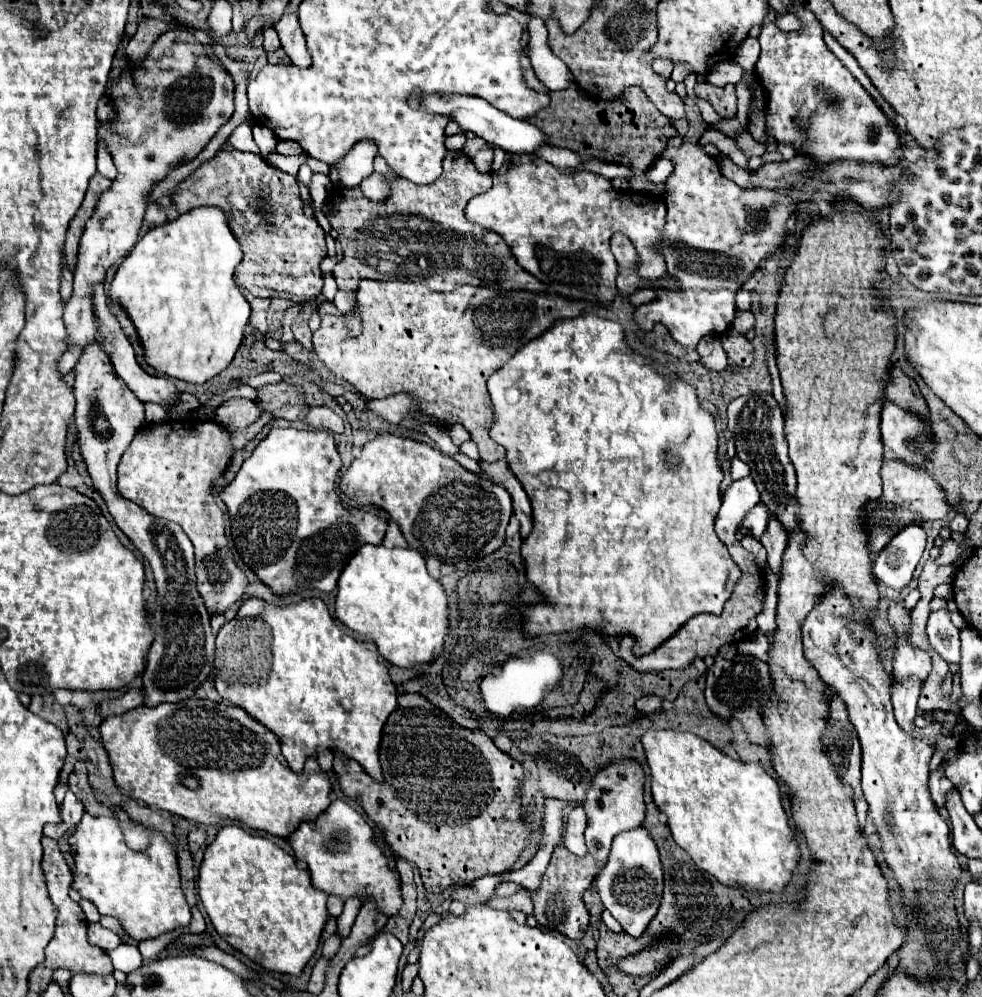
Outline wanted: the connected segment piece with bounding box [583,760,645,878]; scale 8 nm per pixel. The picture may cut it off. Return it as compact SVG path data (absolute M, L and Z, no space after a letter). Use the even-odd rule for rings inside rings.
M619 760L615 764L609 764L609 768L603 768L601 772L597 772L597 776L595 776L595 780L591 784L591 790L587 792L587 802L583 804L583 808L587 812L585 840L587 840L589 854L597 862L595 878L599 876L603 866L607 864L613 838L619 832L633 830L633 828L641 826L641 822L645 818L643 780L645 780L645 776L643 776L643 770L641 770L641 766L637 762L633 762L633 760Z

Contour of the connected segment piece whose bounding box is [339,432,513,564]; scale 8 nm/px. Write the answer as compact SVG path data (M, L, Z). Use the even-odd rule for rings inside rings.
M389 432L375 436L363 446L361 456L355 458L347 472L341 476L339 490L361 504L377 504L385 508L391 518L399 522L401 532L411 548L415 548L421 556L435 556L443 564L477 560L501 548L505 542L505 528L513 512L511 496L503 486L465 470L451 456L425 442L417 442L413 438L403 438Z

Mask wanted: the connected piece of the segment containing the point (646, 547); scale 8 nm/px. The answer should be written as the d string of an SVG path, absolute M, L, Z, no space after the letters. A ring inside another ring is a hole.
M587 312L583 316L577 316L573 320L557 320L547 332L543 332L543 336L531 340L529 344L525 344L503 368L499 368L489 380L487 380L487 390L491 394L491 402L493 402L493 412L495 412L495 422L493 422L493 428L491 428L491 438L495 442L499 442L501 446L507 448L507 462L509 462L509 468L511 472L519 478L519 482L523 484L527 496L531 498L531 506L533 506L533 530L531 534L523 540L523 546L521 546L521 556L525 558L525 564L527 564L527 578L541 590L541 594L547 598L543 604L539 606L529 606L525 608L525 618L527 622L523 620L523 628L527 634L549 634L549 632L567 632L567 630L575 630L575 628L583 628L583 626L589 626L593 630L605 630L609 636L621 636L621 634L631 634L635 636L635 656L641 656L641 654L647 654L651 650L655 650L659 644L663 644L669 636L673 636L691 616L697 616L697 614L703 614L703 612L709 612L709 614L721 614L723 610L723 604L725 600L731 596L733 592L733 586L737 582L737 578L741 576L741 570L739 566L733 562L727 546L717 538L715 530L713 530L713 522L715 522L715 516L719 512L719 506L721 506L721 480L723 480L723 472L719 468L719 462L717 462L717 432L715 432L715 420L713 416L701 406L699 398L697 398L697 390L691 382L683 380L681 376L669 372L667 376L665 374L659 374L649 362L649 358L637 354L629 342L625 340L625 330L621 324L617 322L611 322L611 320L605 320L605 318L599 318L597 314L593 312Z

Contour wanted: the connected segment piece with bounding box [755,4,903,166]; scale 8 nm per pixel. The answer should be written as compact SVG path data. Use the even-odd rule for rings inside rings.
M791 4L791 14L795 14L801 20L801 30L781 32L773 22L765 22L759 34L761 56L759 62L755 64L755 72L757 78L761 80L763 90L769 92L767 110L765 110L767 134L773 136L779 144L793 146L797 150L797 156L809 156L817 166L827 166L841 160L853 160L859 164L861 162L883 164L883 166L899 164L901 156L893 152L903 150L903 142L901 142L901 130L895 126L895 120L889 118L879 108L879 104L861 86L861 82L825 46L823 28L815 18L815 14L801 4Z

